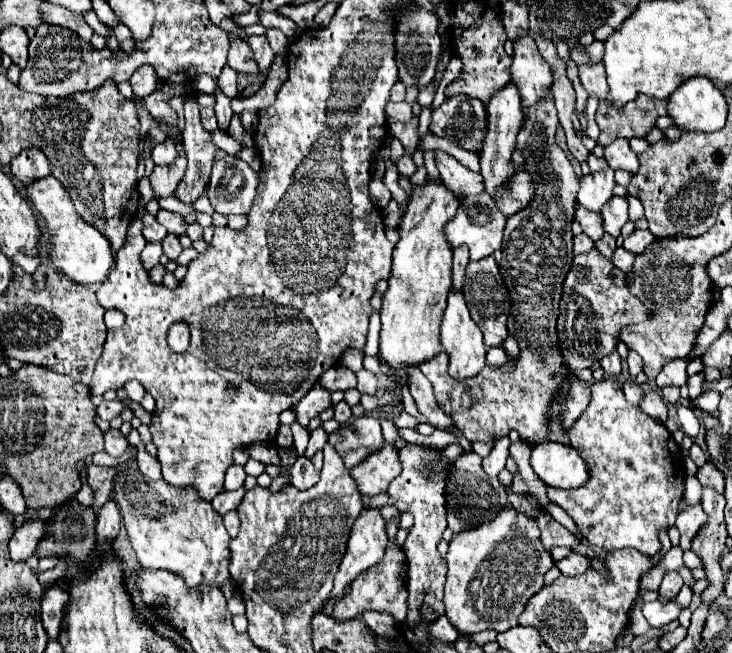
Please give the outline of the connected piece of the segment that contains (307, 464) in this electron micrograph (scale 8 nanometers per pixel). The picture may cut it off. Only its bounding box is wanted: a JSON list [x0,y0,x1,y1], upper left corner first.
[290,458,320,490]

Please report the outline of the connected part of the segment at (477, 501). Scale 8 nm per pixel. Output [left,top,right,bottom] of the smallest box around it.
[446,452,508,534]

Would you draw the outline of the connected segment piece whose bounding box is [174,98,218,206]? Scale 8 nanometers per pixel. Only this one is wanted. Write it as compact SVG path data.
M188 98L184 102L184 120L186 120L184 150L188 158L188 168L174 196L180 202L192 206L204 194L210 182L210 172L212 172L218 148L212 144L210 132L202 128L200 108L198 108L196 98Z

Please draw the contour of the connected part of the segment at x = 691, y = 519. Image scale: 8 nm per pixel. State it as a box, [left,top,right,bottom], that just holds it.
[675,504,706,550]

